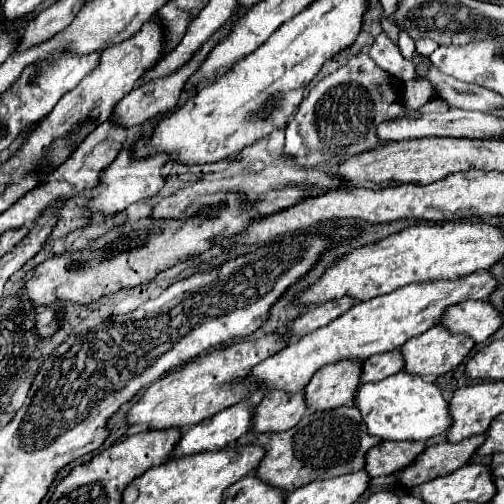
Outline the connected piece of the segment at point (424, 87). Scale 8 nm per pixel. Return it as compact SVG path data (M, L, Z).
M417 78L404 83L403 102L412 112L419 110L433 95L435 88L425 79Z

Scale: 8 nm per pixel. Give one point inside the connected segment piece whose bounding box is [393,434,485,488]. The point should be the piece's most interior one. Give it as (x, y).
(442, 458)

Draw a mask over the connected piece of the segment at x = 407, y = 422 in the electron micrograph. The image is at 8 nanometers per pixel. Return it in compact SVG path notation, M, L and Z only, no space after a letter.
M397 372L375 384L359 384L355 392L355 404L369 428L369 434L381 440L427 440L431 436L439 436L447 432L447 428L451 426L449 408L447 408L449 404L443 400L441 390L433 382L425 382L423 378L407 374L407 372Z

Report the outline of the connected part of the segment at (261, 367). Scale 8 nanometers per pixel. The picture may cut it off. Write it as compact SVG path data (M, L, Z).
M473 272L457 280L439 280L431 284L425 282L425 284L401 286L389 294L359 302L353 308L349 308L349 312L341 314L341 318L335 318L333 322L315 330L313 334L301 336L295 342L289 342L281 352L259 362L249 372L249 376L245 376L239 382L261 386L259 390L255 390L257 400L273 392L297 394L305 388L305 384L309 384L311 376L319 368L327 364L335 364L339 360L359 360L361 362L373 354L397 350L409 338L433 328L447 306L465 302L469 298L485 300L491 294L493 286L495 286L495 280L489 272Z

